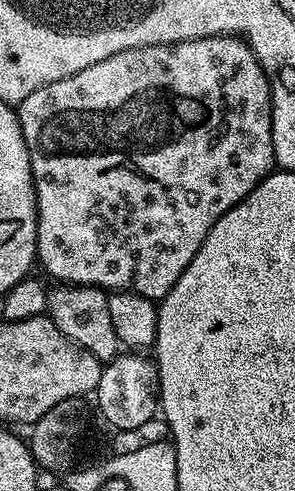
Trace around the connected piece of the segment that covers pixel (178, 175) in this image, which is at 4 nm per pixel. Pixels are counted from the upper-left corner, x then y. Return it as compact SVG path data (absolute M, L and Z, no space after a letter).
M211 35L201 39L179 39L176 43L159 43L126 49L50 85L42 85L18 105L22 137L30 153L30 169L36 190L36 258L50 278L60 285L99 287L105 292L132 291L159 301L174 289L178 277L194 261L194 253L206 241L206 233L233 205L244 198L276 167L272 136L272 90L266 73L243 39L234 35Z

